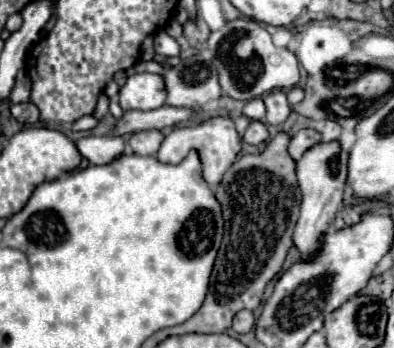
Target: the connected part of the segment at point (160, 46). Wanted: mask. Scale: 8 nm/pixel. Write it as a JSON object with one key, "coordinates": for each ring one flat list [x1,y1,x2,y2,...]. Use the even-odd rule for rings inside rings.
{"coordinates":[[160,30,160,32,154,34,154,48,156,48,156,54,166,56,166,58,180,54,178,42,172,36,168,36,164,30]]}

